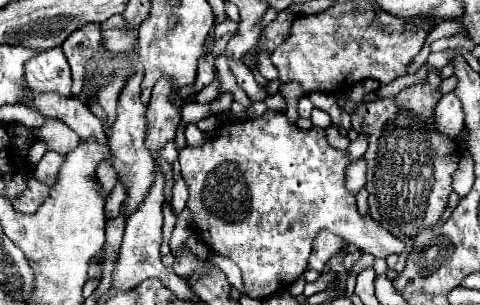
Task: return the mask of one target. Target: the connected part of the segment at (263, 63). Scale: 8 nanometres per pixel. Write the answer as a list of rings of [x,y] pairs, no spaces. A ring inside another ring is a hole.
[[[258,53],[258,71],[260,71],[262,77],[266,77],[266,79],[270,79],[270,81],[278,77],[278,73],[276,73],[270,57],[266,57],[264,53]]]

